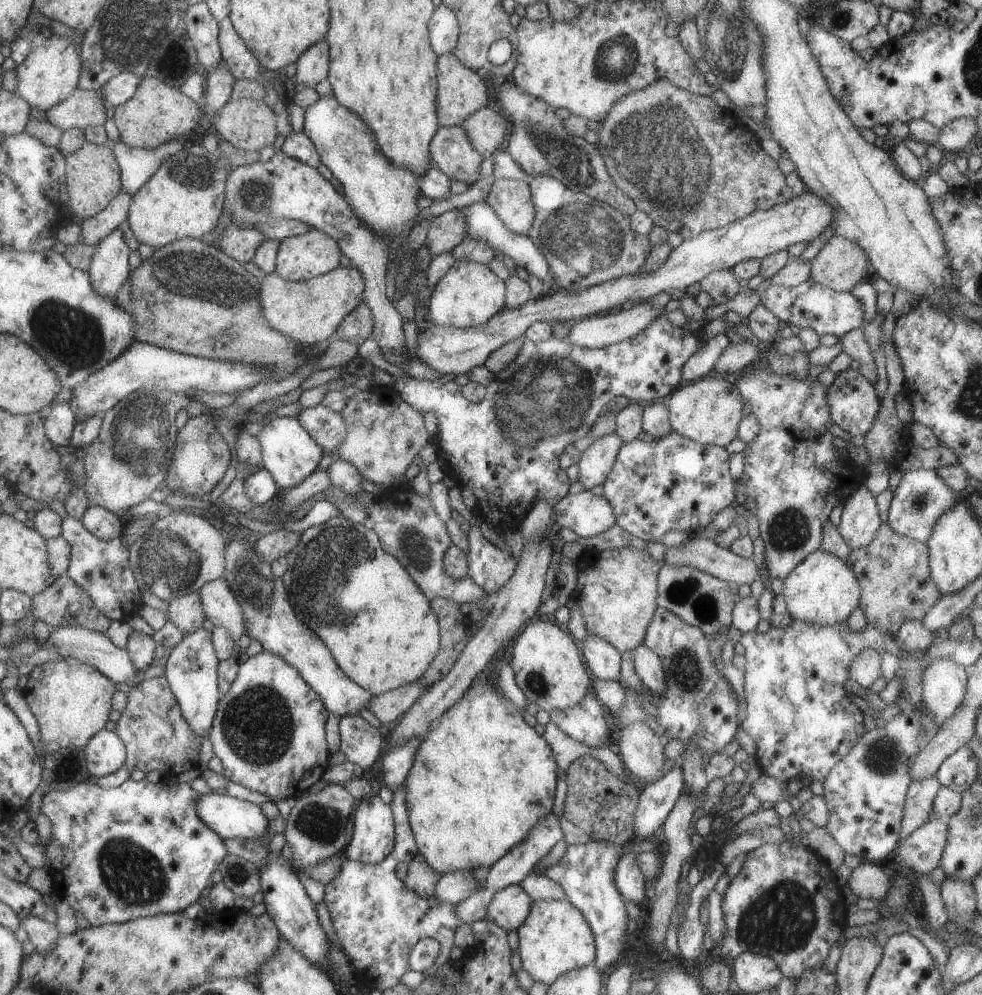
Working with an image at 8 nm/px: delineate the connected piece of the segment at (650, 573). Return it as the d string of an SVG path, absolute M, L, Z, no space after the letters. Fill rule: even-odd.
M614 548L587 552L577 566L573 601L582 609L588 635L598 636L620 653L643 644L657 606L658 574L661 567L646 550Z

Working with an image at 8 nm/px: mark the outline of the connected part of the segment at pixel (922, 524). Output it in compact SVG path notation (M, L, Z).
M937 470L906 471L898 488L894 490L892 505L888 510L888 524L897 534L927 544L940 516L955 508L961 502L960 497L960 493L955 492L938 476Z

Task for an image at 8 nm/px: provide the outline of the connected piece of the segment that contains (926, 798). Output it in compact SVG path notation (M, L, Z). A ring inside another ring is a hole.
M936 775L914 779L907 791L904 806L904 819L901 829L902 840L906 839L914 830L929 822L929 814L933 810L933 803L942 784Z

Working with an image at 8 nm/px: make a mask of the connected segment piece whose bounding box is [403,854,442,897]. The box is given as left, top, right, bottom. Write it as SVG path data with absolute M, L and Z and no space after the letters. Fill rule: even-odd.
M418 854L407 867L407 876L403 881L409 890L412 890L417 896L430 897L435 894L435 887L441 878L438 872L435 872L426 860Z

